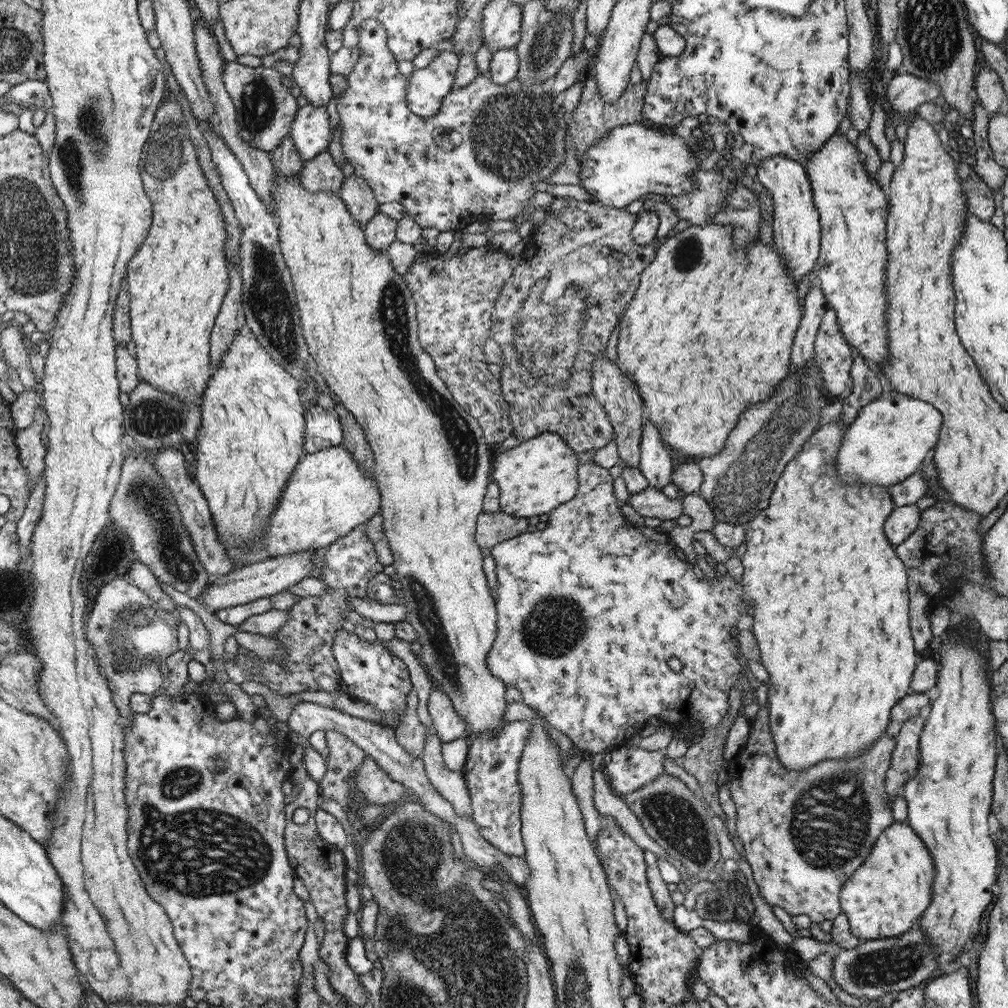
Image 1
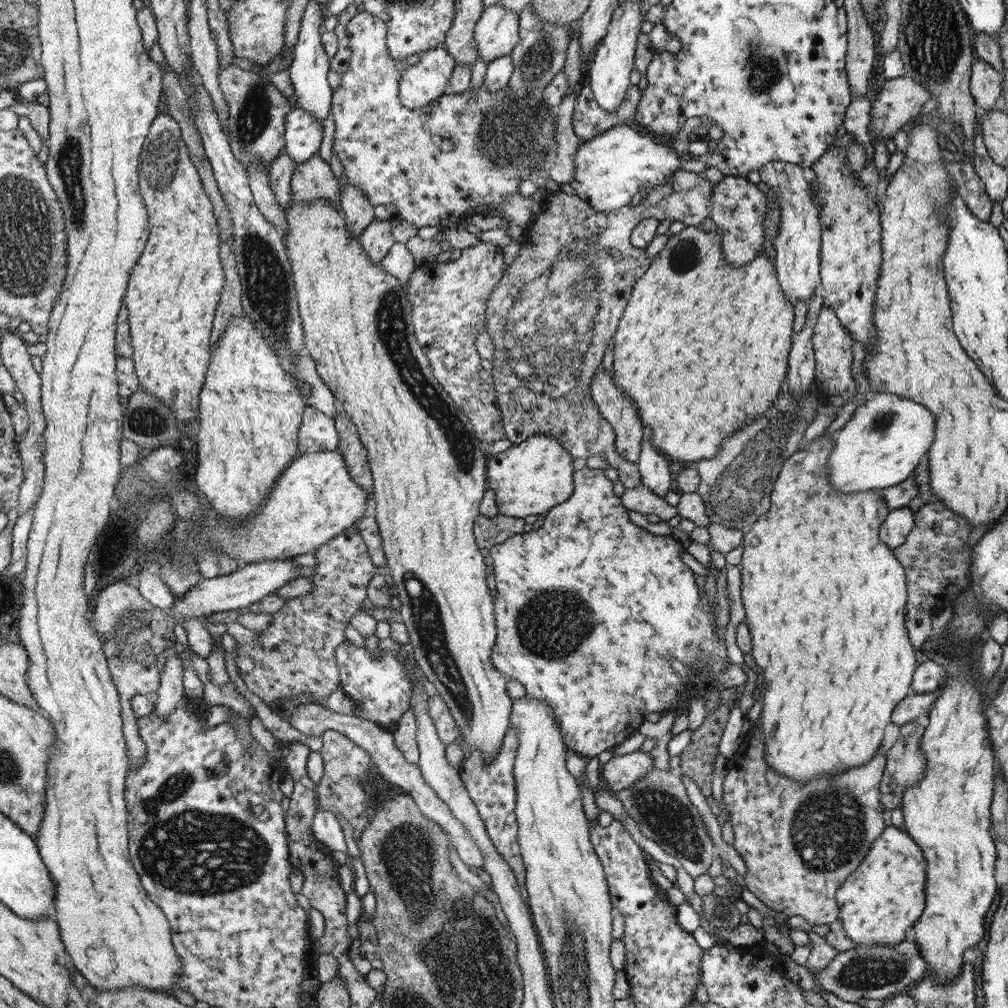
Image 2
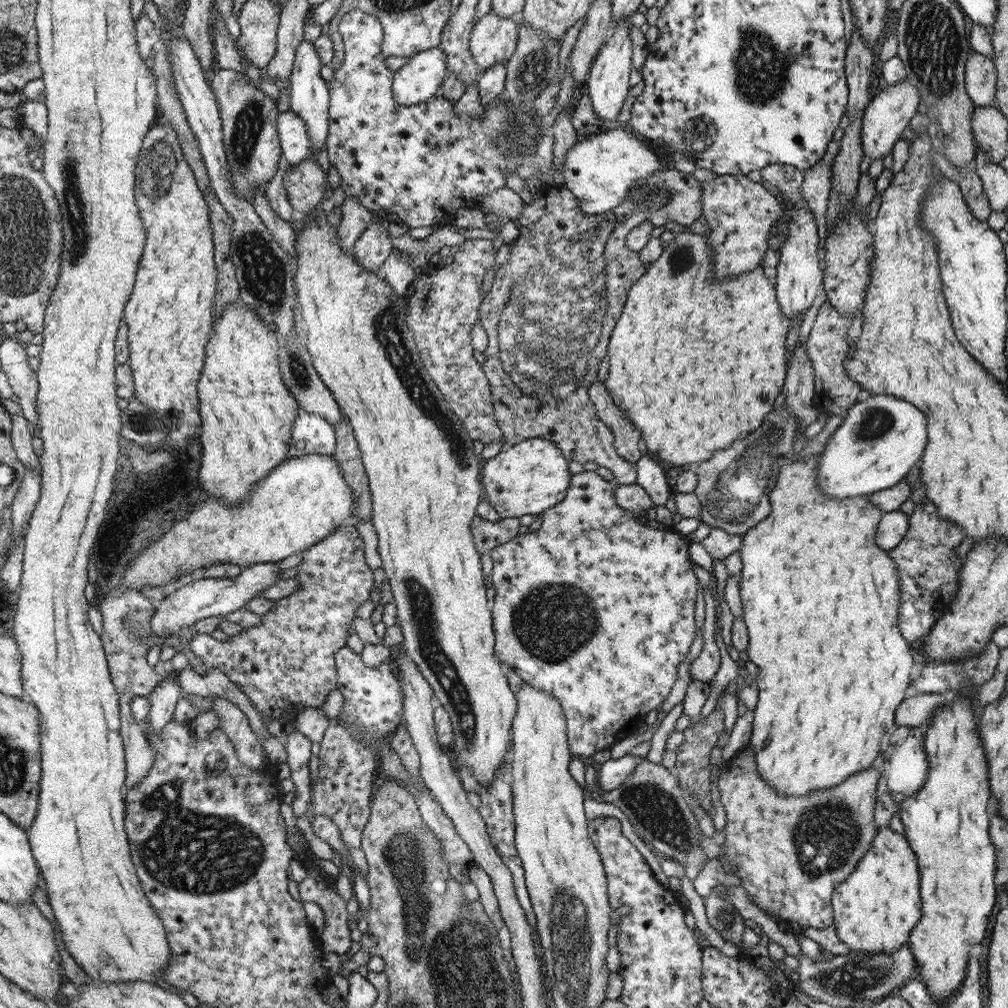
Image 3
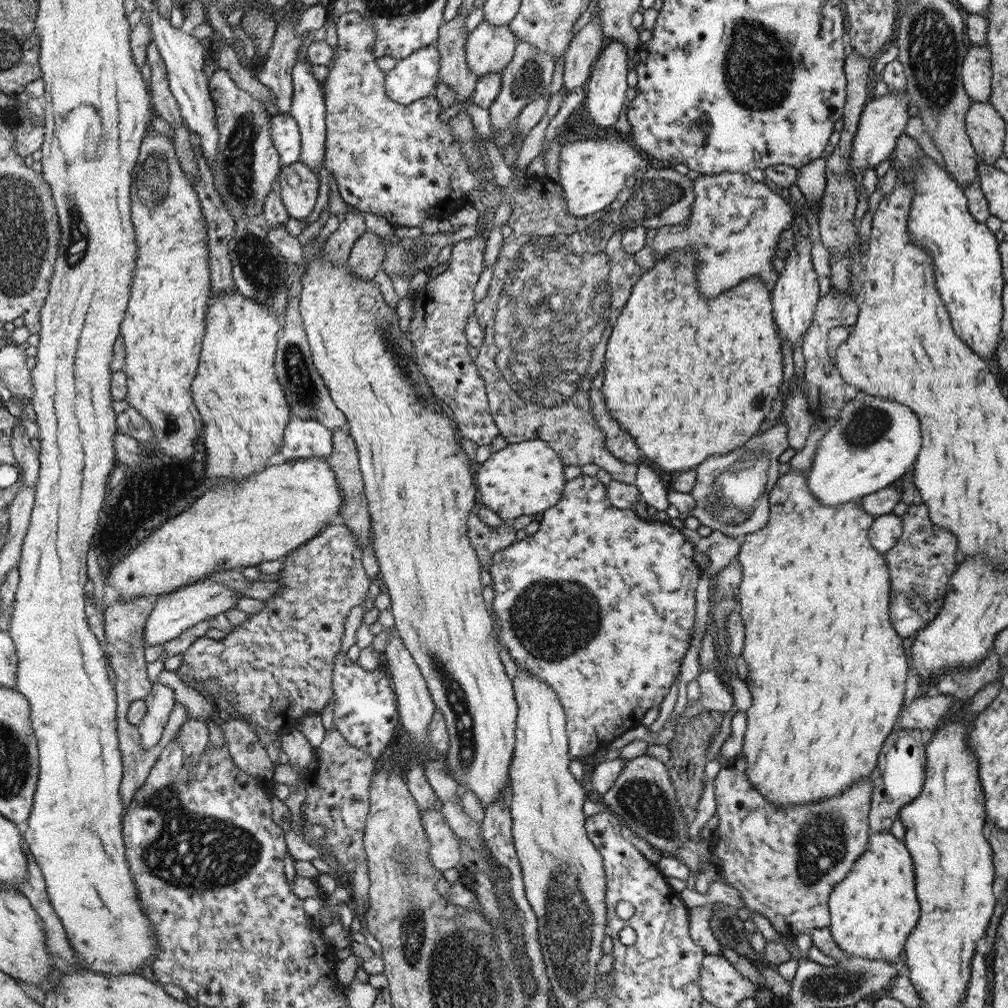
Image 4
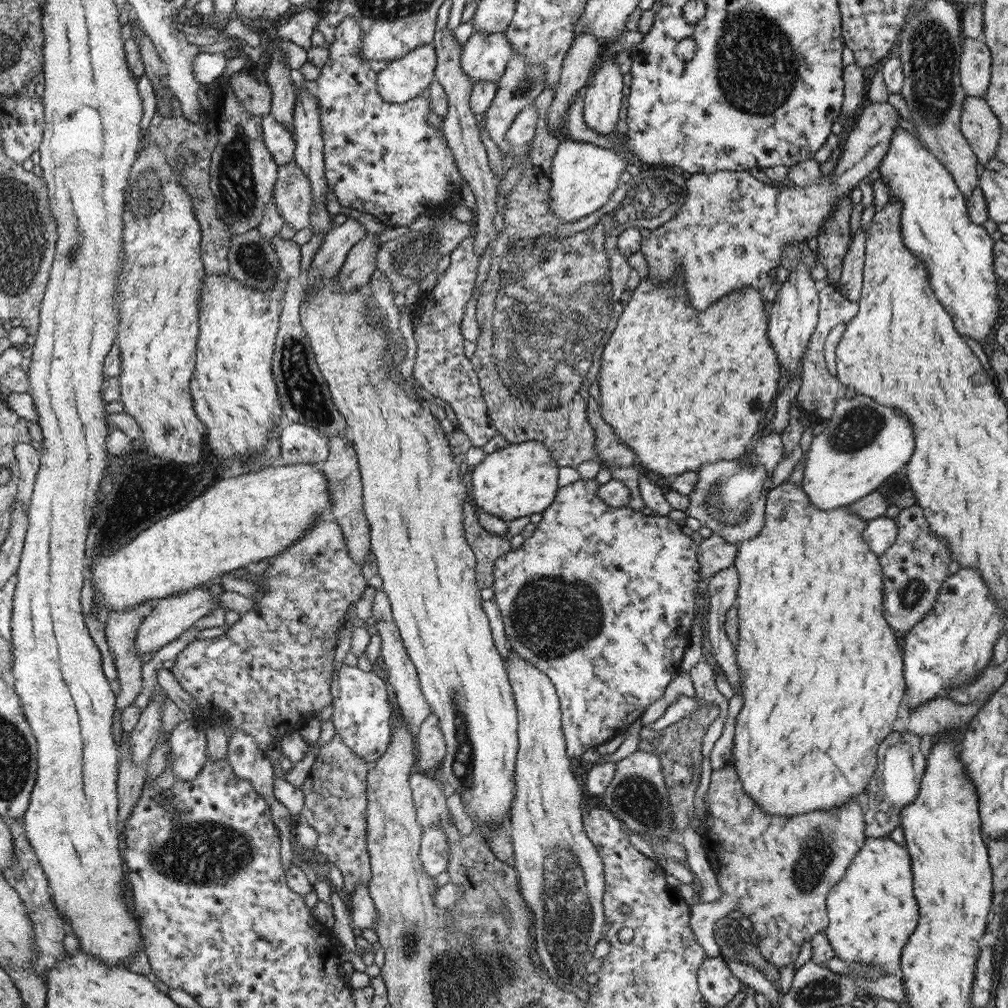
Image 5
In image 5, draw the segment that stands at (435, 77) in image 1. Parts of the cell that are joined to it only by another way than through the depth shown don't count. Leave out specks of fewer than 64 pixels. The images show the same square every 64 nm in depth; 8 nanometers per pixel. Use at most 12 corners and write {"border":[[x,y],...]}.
{"border":[[432,43],[388,61],[377,73],[383,100],[425,96],[437,52]]}

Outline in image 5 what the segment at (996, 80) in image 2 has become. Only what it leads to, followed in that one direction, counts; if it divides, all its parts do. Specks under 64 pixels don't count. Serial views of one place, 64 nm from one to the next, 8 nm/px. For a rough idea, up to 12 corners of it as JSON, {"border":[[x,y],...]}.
{"border":[[965,37],[959,67],[965,94],[984,99],[990,50]]}

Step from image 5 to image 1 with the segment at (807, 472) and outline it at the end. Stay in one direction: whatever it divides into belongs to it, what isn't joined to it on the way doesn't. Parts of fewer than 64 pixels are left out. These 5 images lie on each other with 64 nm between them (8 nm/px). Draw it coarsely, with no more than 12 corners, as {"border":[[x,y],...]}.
{"border":[[892,391],[848,425],[836,472],[891,487],[922,468],[943,416]]}

